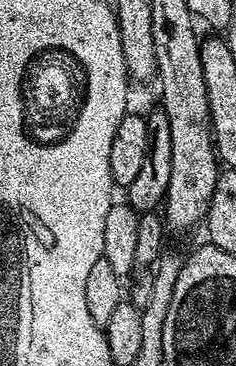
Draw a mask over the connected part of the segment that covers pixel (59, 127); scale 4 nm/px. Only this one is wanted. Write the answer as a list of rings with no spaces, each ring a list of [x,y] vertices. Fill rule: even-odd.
[[[42,45],[26,57],[22,73],[18,73],[18,121],[22,124],[22,137],[38,149],[54,149],[66,145],[86,113],[90,101],[90,65],[66,49],[66,45]]]

